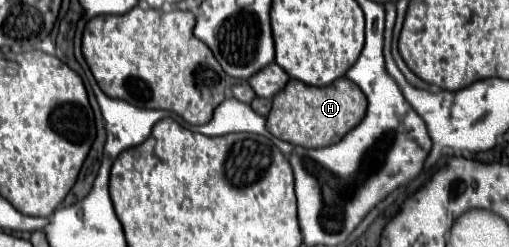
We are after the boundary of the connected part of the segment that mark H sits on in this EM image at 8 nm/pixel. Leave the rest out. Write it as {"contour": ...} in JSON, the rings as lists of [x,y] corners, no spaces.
{"contour":[[[346,77],[336,79],[326,87],[312,87],[302,81],[290,79],[282,91],[272,99],[270,115],[266,117],[268,131],[292,145],[306,149],[318,149],[338,143],[352,127],[356,127],[366,113],[364,93]]]}

